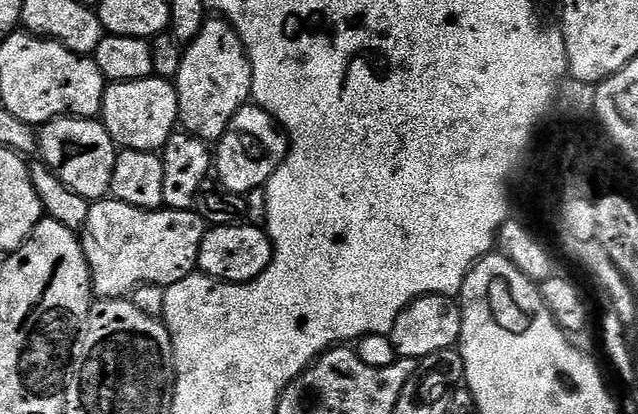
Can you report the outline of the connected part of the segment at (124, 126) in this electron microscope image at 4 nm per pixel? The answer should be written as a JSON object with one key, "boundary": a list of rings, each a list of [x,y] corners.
{"boundary":[[[159,77],[125,83],[108,83],[99,118],[115,141],[117,148],[126,151],[159,152],[177,130],[180,110],[175,86]]]}

